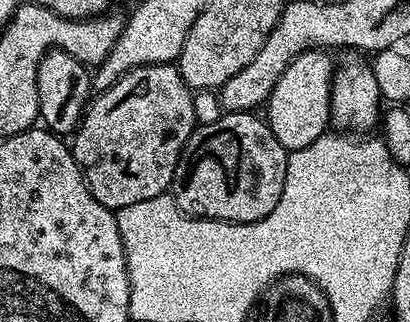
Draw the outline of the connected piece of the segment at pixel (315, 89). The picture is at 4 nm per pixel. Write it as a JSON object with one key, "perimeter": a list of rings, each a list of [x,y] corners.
{"perimeter":[[[321,49],[304,51],[284,70],[265,105],[265,120],[272,135],[288,151],[298,151],[326,134],[330,124],[330,89],[335,70],[334,60]]]}

